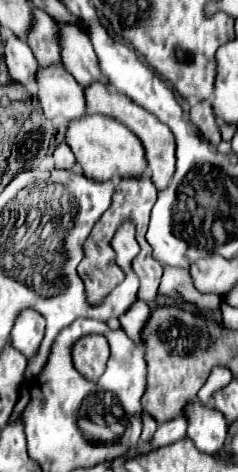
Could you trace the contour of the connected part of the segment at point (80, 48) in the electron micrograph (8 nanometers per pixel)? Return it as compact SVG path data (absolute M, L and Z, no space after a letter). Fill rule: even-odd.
M58 22L58 42L62 64L78 80L80 86L86 86L88 82L94 82L102 76L98 72L90 40L86 40L86 34L76 24Z

